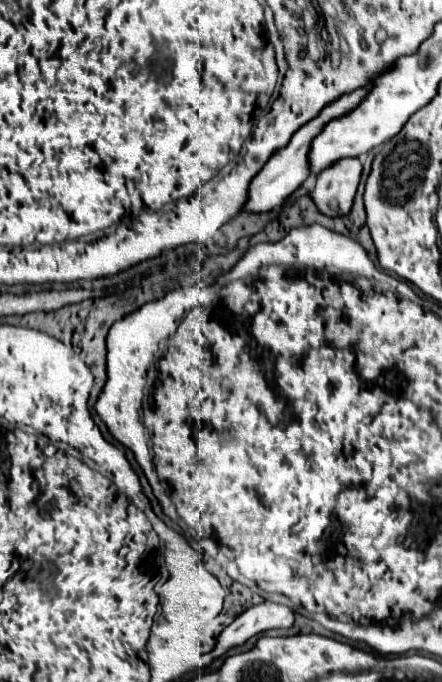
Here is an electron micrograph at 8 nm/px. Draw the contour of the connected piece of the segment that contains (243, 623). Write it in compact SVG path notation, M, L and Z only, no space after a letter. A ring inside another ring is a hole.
M264 602L268 606L252 606L246 612L242 612L228 628L218 638L216 648L206 654L204 664L210 664L214 658L222 656L226 650L244 644L248 638L252 638L258 632L270 630L270 628L290 628L294 624L294 614L290 608L274 604L274 602Z

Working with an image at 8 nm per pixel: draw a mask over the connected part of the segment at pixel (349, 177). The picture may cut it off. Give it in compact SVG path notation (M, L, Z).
M358 158L340 160L322 170L312 190L312 200L326 216L342 216L352 208L352 200L362 176L362 162Z

